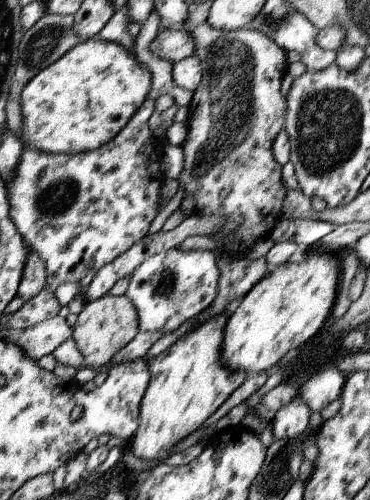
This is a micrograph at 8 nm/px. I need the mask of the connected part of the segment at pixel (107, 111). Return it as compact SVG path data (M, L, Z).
M99 38L82 41L31 79L21 93L24 147L77 156L117 137L146 103L154 85L154 75L128 50Z

